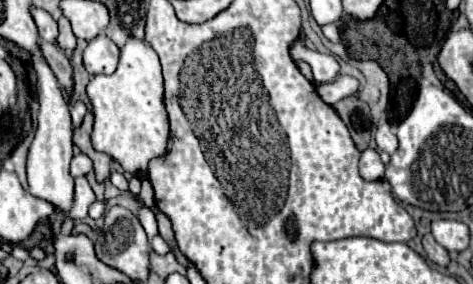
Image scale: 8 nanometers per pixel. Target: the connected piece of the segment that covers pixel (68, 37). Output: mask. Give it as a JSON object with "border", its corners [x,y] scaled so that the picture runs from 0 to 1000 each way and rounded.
{"border":[[[125,60],[125,130],[121,130],[121,158],[133,180],[154,180],[159,173],[159,123],[150,109],[150,81],[137,60]]]}

